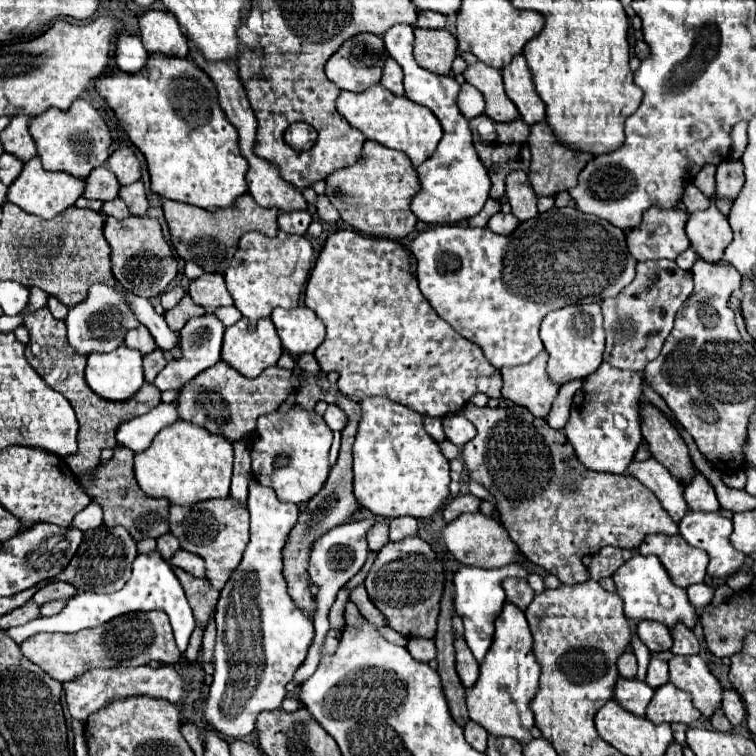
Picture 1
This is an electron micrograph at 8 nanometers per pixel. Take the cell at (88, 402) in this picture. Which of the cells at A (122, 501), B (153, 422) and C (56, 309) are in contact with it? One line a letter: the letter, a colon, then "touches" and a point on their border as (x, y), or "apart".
A: touches (89, 471)
B: touches (131, 419)
C: touches (53, 315)

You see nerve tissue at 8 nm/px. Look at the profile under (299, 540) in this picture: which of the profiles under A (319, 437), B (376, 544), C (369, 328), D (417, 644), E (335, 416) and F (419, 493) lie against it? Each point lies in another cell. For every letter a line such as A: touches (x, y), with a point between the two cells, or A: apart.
A: touches (318, 490)
B: apart
C: touches (348, 395)
D: apart
E: touches (346, 415)
F: touches (351, 454)

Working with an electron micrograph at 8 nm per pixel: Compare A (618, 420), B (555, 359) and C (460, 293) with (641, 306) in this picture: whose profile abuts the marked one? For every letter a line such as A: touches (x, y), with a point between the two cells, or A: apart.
A: touches (621, 368)
B: touches (603, 330)
C: touches (623, 287)

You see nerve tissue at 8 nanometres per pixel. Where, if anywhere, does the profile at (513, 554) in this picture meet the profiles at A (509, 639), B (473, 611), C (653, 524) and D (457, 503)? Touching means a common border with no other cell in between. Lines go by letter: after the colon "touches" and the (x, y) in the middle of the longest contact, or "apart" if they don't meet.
A: apart
B: touches (492, 568)
C: touches (510, 537)
D: touches (462, 514)

